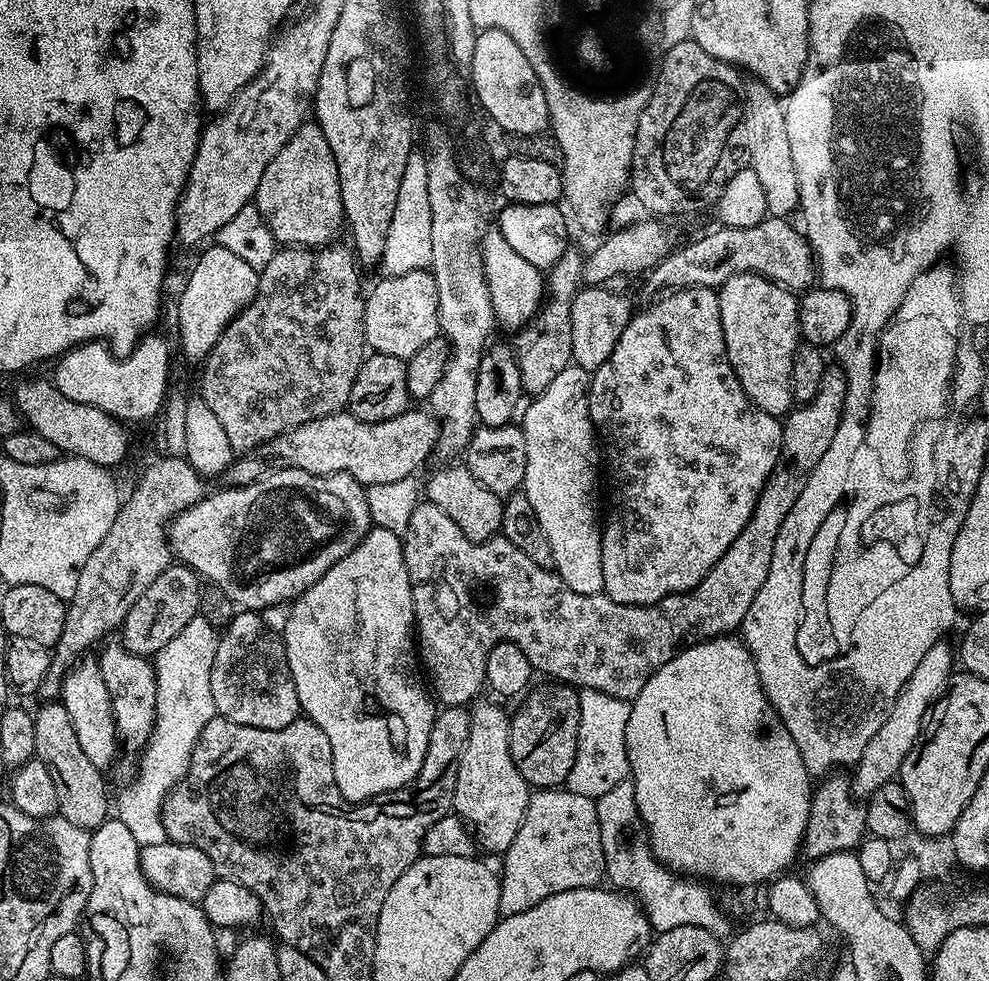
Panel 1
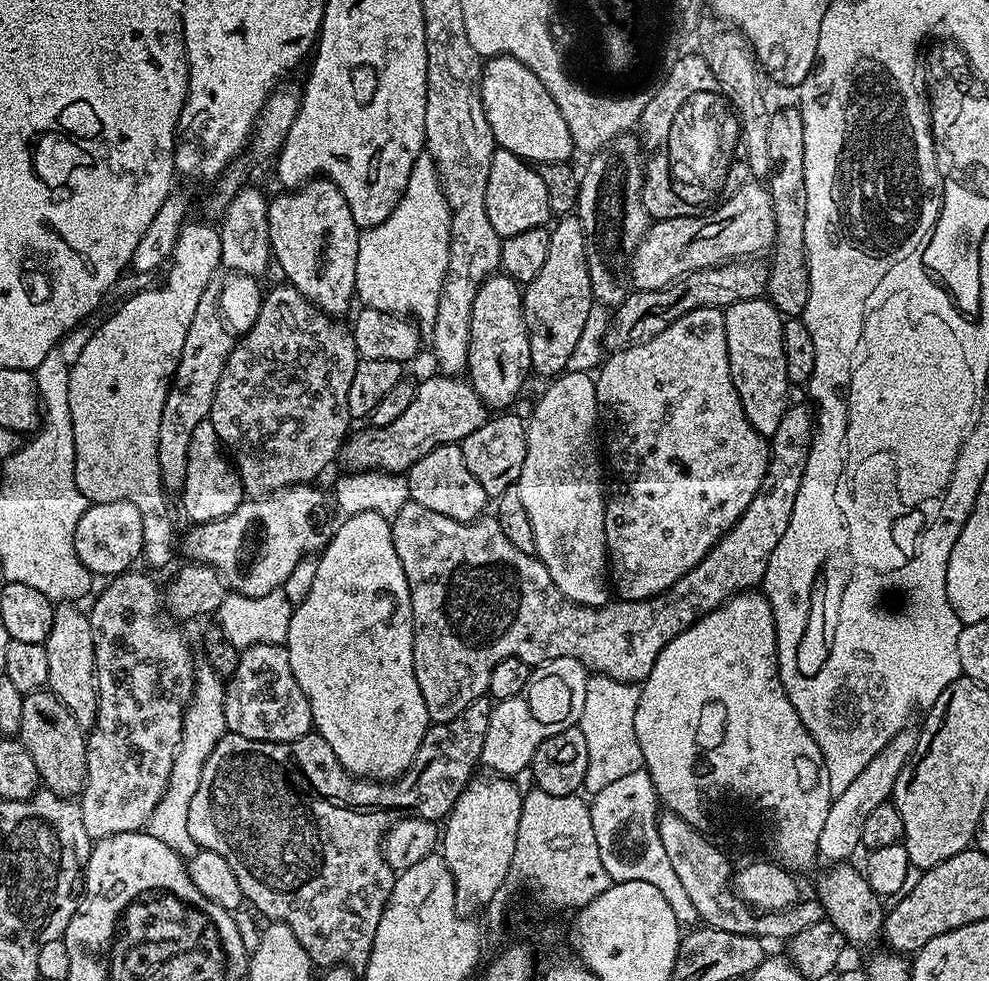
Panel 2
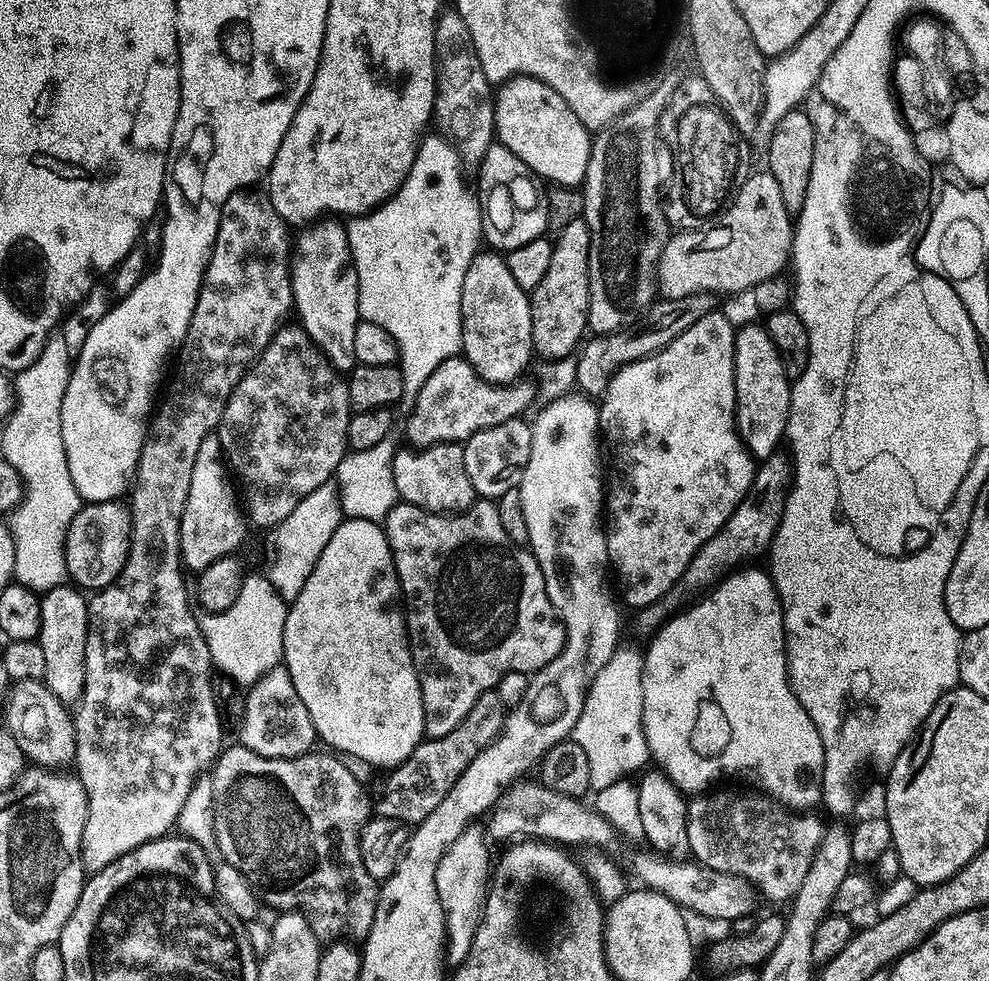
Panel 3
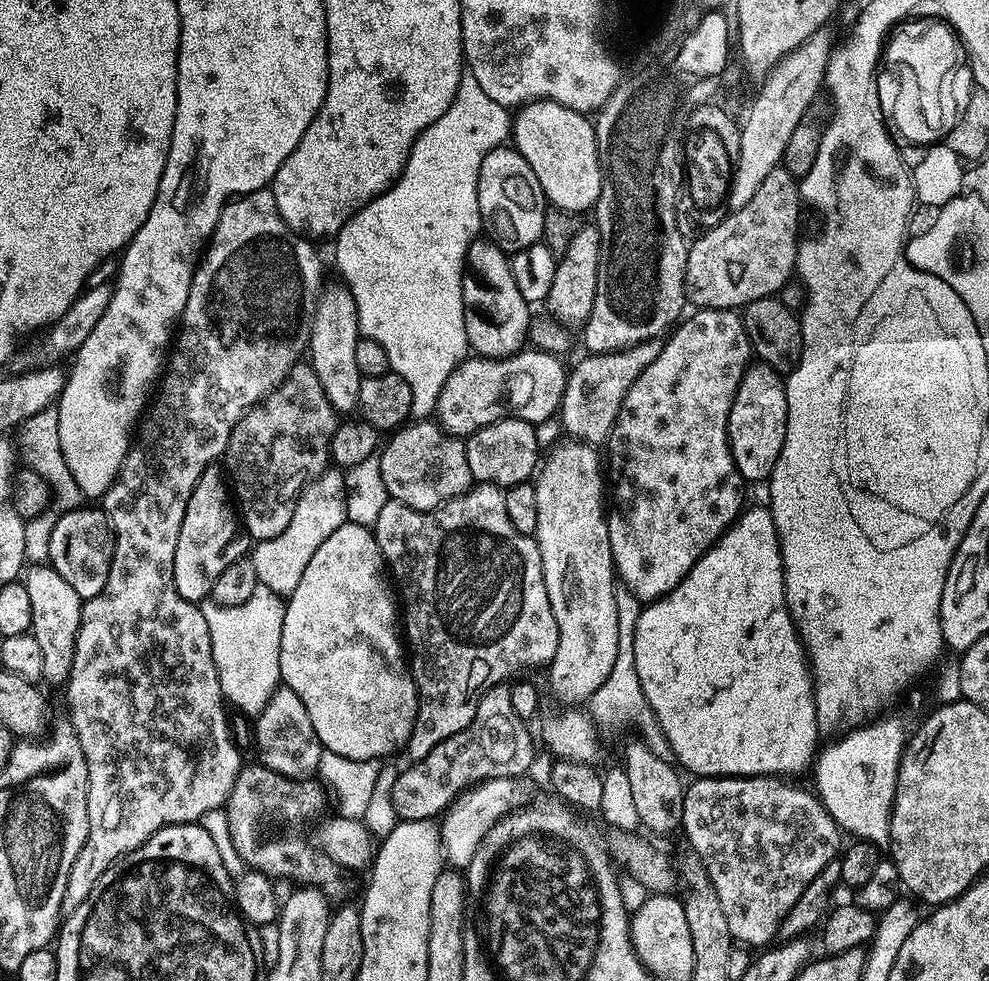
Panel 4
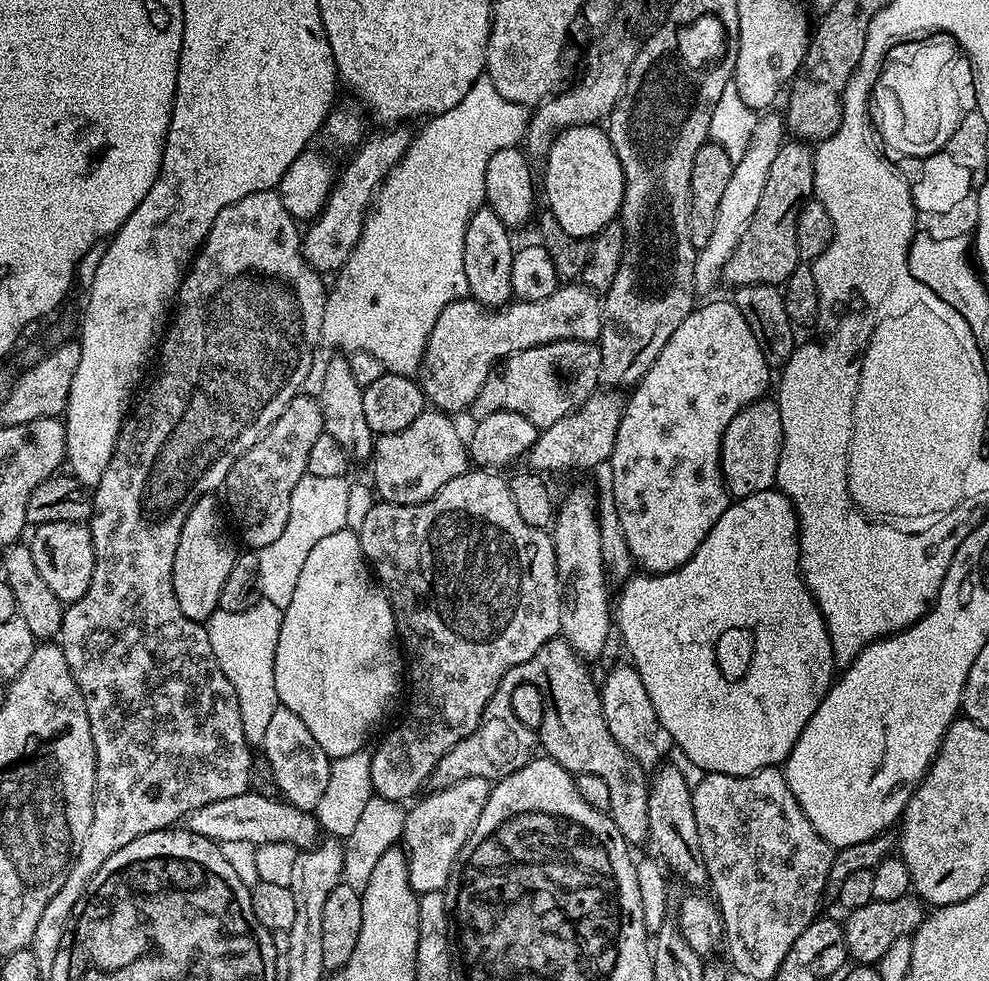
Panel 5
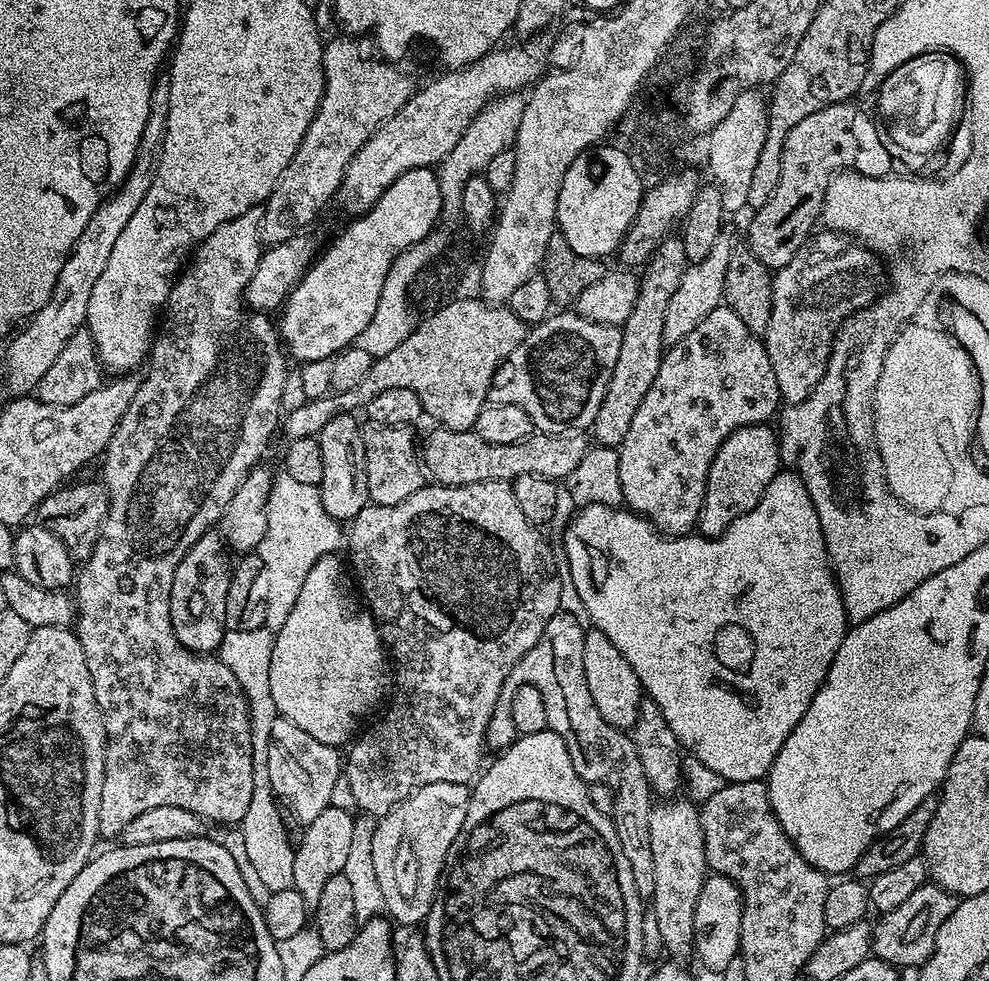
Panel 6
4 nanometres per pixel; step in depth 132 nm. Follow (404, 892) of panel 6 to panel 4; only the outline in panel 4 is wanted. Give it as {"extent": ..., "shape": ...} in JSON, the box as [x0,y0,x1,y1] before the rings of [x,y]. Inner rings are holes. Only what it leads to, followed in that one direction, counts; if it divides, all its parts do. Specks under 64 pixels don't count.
{"extent":[438,778,521,869],"shape":[[[494,778],[493,780],[481,780],[473,784],[466,792],[460,793],[443,813],[438,824],[438,837],[443,855],[453,869],[467,869],[470,858],[474,858],[474,850],[482,842],[482,838],[494,826],[494,822],[507,816],[521,803],[520,788],[513,778]]]}

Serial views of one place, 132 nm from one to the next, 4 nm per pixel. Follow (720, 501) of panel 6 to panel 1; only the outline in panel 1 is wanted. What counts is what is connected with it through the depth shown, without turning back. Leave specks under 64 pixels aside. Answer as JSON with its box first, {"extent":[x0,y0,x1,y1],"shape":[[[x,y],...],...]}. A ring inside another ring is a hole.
{"extent":[718,272,801,418],"shape":[[[753,272],[734,274],[718,289],[720,313],[722,314],[722,334],[726,342],[726,354],[742,390],[752,399],[756,408],[777,418],[788,415],[794,401],[790,394],[790,366],[792,356],[801,343],[800,301],[797,293],[789,292],[780,284],[767,280],[765,276],[756,276]]]}

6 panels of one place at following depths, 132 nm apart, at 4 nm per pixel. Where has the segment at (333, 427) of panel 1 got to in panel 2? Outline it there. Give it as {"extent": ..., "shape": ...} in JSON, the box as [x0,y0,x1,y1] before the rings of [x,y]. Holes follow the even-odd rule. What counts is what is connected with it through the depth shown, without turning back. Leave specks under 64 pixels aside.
{"extent":[339,375,490,474],"shape":[[[435,375],[429,380],[419,381],[416,384],[414,402],[410,402],[410,407],[400,417],[394,418],[394,422],[390,422],[390,426],[381,428],[368,426],[365,427],[365,432],[353,431],[340,447],[339,463],[341,465],[344,463],[348,467],[345,469],[356,472],[375,470],[404,474],[407,473],[410,466],[414,466],[414,462],[418,462],[418,458],[426,458],[426,454],[430,454],[430,450],[443,444],[459,444],[466,438],[466,434],[474,434],[474,430],[478,430],[478,426],[482,426],[490,416],[489,409],[482,402],[482,398],[478,398],[478,394],[472,389],[472,385],[468,383],[467,379],[460,376]]]}

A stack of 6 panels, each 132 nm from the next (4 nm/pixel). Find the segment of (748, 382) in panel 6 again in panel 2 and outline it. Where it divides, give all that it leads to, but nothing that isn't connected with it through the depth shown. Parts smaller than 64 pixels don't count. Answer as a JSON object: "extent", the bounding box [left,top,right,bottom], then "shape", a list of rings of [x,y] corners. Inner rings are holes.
{"extent":[594,308,770,600],"shape":[[[699,308],[698,310],[690,310],[690,314],[678,318],[678,322],[666,326],[666,330],[662,330],[662,334],[652,336],[648,340],[643,340],[641,344],[632,344],[629,348],[623,348],[621,352],[613,352],[607,358],[609,360],[601,366],[600,373],[595,373],[594,379],[596,381],[596,414],[599,427],[602,429],[602,448],[606,453],[607,467],[608,464],[612,467],[612,480],[610,476],[610,487],[607,489],[606,503],[604,505],[604,533],[606,534],[606,542],[608,543],[610,580],[614,585],[615,595],[617,592],[617,597],[619,597],[620,600],[648,600],[651,596],[658,596],[670,586],[674,586],[674,582],[678,582],[678,578],[682,578],[682,574],[686,574],[694,566],[698,566],[698,562],[702,562],[702,558],[706,558],[708,551],[732,529],[734,522],[738,522],[738,518],[742,518],[742,514],[750,506],[754,494],[758,494],[758,486],[762,486],[762,478],[766,478],[766,470],[768,469],[768,449],[770,444],[765,437],[758,435],[754,430],[754,426],[750,426],[750,422],[746,418],[746,410],[742,410],[742,402],[738,398],[738,390],[734,390],[734,382],[730,378],[730,358],[728,357],[728,351],[726,350],[726,322],[724,321],[724,313],[721,309]]]}

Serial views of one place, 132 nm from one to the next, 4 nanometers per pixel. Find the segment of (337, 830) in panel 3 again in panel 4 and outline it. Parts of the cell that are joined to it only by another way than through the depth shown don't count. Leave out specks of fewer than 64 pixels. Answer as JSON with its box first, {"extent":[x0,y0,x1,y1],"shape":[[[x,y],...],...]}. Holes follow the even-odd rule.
{"extent":[226,762,344,897],"shape":[[[259,762],[241,767],[238,778],[234,782],[234,790],[228,796],[226,811],[230,822],[231,837],[234,838],[234,848],[238,854],[242,854],[245,865],[249,869],[257,872],[265,872],[267,876],[279,878],[285,876],[288,880],[300,880],[301,885],[317,886],[322,889],[325,896],[335,897],[335,892],[340,892],[344,888],[344,880],[340,865],[316,851],[309,843],[300,837],[300,832],[295,826],[299,820],[304,820],[307,816],[312,816],[324,804],[325,789],[321,787],[315,779],[289,780],[280,773],[272,769],[265,768]]]}

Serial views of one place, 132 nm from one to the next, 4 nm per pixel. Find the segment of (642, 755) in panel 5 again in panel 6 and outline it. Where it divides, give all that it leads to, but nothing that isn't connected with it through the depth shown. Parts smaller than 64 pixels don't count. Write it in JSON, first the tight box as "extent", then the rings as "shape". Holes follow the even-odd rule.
{"extent":[583,628,644,731],"shape":[[[592,628],[585,633],[583,666],[586,668],[586,680],[591,698],[602,718],[621,731],[632,729],[637,722],[644,691],[633,667],[600,629]]]}

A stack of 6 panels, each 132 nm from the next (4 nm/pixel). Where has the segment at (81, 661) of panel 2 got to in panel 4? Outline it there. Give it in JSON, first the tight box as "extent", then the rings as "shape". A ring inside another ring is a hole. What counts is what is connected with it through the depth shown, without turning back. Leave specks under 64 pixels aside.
{"extent":[22,562,81,685],"shape":[[[32,562],[27,565],[22,576],[22,583],[30,598],[32,615],[31,633],[42,649],[42,677],[52,684],[63,685],[68,679],[74,662],[76,634],[80,628],[81,599],[67,585],[66,580],[53,570],[47,562]]]}

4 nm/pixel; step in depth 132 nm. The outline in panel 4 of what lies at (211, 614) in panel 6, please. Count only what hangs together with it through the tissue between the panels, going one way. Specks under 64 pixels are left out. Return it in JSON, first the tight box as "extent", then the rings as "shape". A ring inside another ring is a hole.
{"extent":[174,466,250,602],"shape":[[[216,466],[202,470],[202,478],[198,478],[190,494],[190,502],[186,502],[182,530],[178,530],[178,546],[174,546],[174,586],[178,594],[193,602],[207,601],[212,595],[214,582],[218,582],[218,574],[222,574],[222,570],[226,570],[230,562],[241,560],[242,557],[249,555],[249,552],[250,537],[244,531],[238,519],[237,509],[230,499],[230,484],[225,473]]]}

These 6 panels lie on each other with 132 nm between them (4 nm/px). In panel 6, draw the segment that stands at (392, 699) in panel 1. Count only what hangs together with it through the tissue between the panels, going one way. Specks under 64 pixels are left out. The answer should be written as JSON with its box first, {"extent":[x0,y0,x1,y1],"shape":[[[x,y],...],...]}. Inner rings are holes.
{"extent":[270,554,388,746],"shape":[[[333,554],[324,556],[318,562],[314,562],[310,574],[306,574],[306,582],[302,582],[302,590],[298,594],[298,602],[294,602],[294,610],[290,610],[290,618],[286,618],[286,622],[280,627],[279,632],[275,633],[272,661],[270,662],[270,694],[274,694],[277,713],[295,724],[295,726],[300,726],[302,730],[306,730],[311,738],[333,746],[340,746],[340,743],[355,730],[356,723],[383,698],[384,687],[388,684],[388,676],[384,673],[386,649],[384,641],[380,639],[380,629],[376,621],[373,620],[371,612],[361,607],[355,595],[353,595],[354,597],[348,596],[347,590],[344,589],[344,572],[340,569],[340,558],[339,555]]]}

